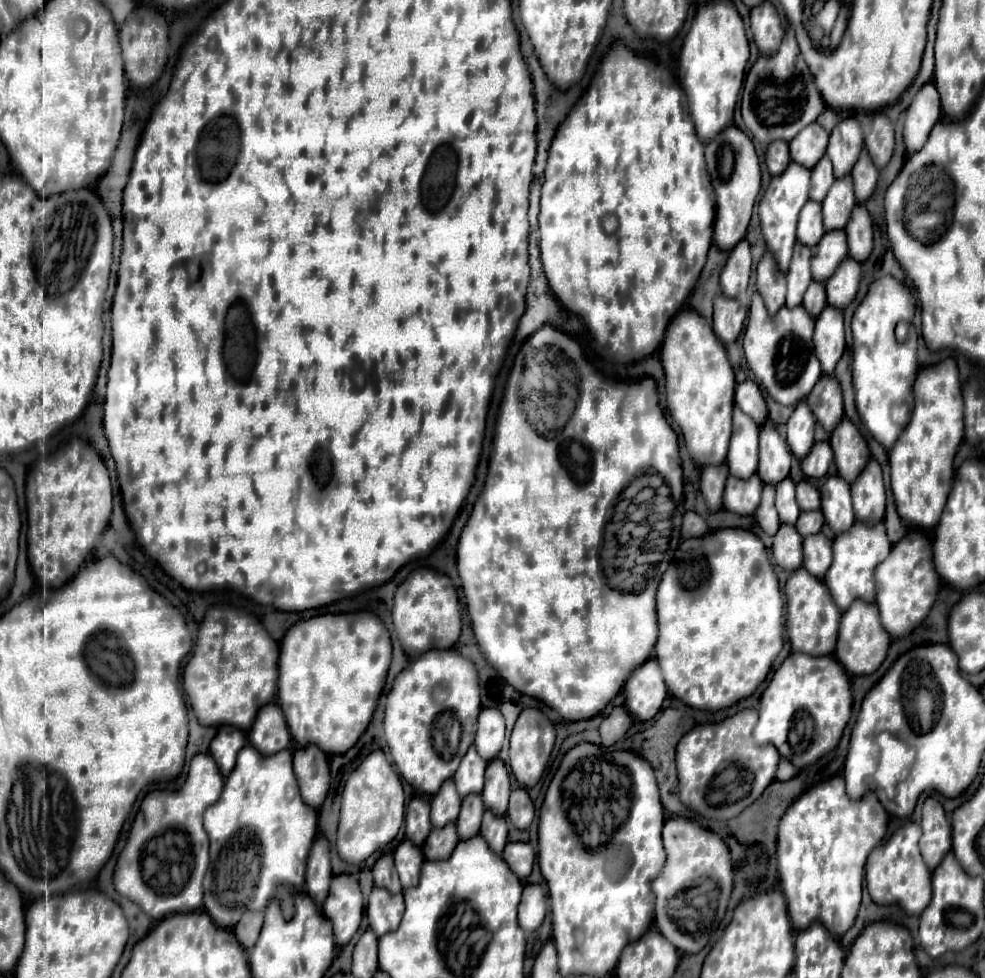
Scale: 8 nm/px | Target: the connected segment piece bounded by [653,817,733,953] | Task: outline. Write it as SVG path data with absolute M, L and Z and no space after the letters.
M671 817L665 821L663 827L663 845L667 853L667 865L663 873L653 881L653 893L657 897L655 903L655 927L681 951L681 953L699 953L707 945L707 935L701 935L699 939L693 935L685 935L679 931L677 925L673 925L671 917L667 915L667 901L689 887L695 885L695 879L699 877L709 877L717 883L721 895L731 895L731 885L733 885L733 867L731 867L731 855L729 847L723 843L723 839L709 831L703 829L697 821L691 821L687 817Z

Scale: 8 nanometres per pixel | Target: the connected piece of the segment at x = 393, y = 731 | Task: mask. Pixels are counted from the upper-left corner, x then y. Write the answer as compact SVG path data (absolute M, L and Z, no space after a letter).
M431 649L409 661L409 665L395 677L385 705L385 739L397 771L417 793L433 797L441 783L455 775L463 753L467 753L475 737L475 721L481 711L479 687L475 663L455 649Z

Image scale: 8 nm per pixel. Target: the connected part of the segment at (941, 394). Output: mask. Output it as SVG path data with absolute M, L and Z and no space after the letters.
M955 359L923 367L913 383L915 407L911 421L889 451L891 489L897 513L905 523L921 529L933 529L941 517L951 491L953 457L963 439L963 397Z

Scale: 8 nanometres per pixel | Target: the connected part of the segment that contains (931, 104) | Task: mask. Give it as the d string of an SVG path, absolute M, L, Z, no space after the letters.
M925 83L915 95L911 107L907 109L905 131L903 131L907 153L919 151L925 145L929 131L939 119L941 119L939 93L933 83Z

